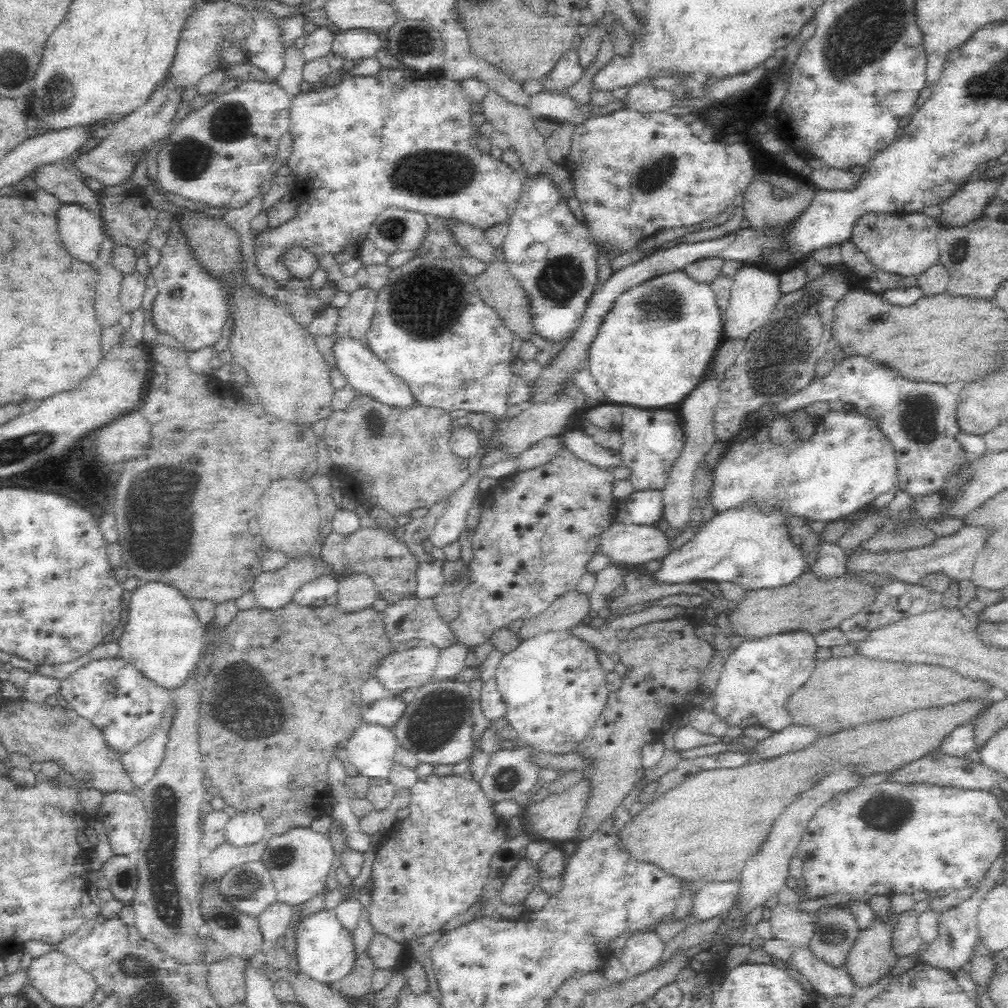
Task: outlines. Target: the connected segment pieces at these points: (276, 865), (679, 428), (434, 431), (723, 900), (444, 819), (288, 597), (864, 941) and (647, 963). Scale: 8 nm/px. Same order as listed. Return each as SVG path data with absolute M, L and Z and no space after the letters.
M294 827L284 834L268 837L259 860L272 877L276 901L293 907L304 904L324 890L334 858L331 841L327 837L310 827Z
M618 404L622 412L620 422L612 426L612 430L620 433L620 448L617 449L618 461L630 470L628 482L635 490L661 490L674 464L686 444L686 427L683 416L676 410L666 408L638 408L638 406Z
M356 390L352 401L325 421L323 439L333 463L332 475L346 496L369 508L382 508L394 517L422 513L436 502L448 499L469 477L467 460L456 456L447 445L451 430L449 413L424 405L394 408L373 396L370 391Z
M712 881L700 884L690 911L693 922L706 922L728 912L736 900L737 881Z
M432 774L419 778L407 792L410 794L409 814L403 820L398 820L390 828L389 837L386 839L386 842L383 842L375 850L376 860L374 860L373 864L373 877L376 881L376 888L372 896L373 905L367 908L369 910L370 922L374 925L377 932L387 934L390 938L398 942L405 942L410 938L414 938L414 936L422 936L422 934L440 931L440 926L444 922L448 922L448 920L454 918L457 914L466 912L474 905L485 887L494 852L498 850L501 844L504 844L504 841L508 837L504 823L498 820L493 813L493 803L486 798L478 782L473 781L467 775L438 776Z
M308 556L299 561L290 559L280 570L262 571L248 592L252 592L254 608L280 609L292 602L293 595L305 583L324 574L332 574L326 563L312 563Z
M878 922L859 932L843 966L855 990L876 984L896 964L899 957L890 949L891 934L892 926Z
M654 931L635 933L625 942L620 963L630 976L648 972L660 962L664 946L664 941Z

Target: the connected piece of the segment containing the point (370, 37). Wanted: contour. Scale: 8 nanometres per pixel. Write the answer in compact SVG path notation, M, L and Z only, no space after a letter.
M352 28L338 32L333 40L333 51L355 64L363 58L377 56L382 49L380 35L368 28Z

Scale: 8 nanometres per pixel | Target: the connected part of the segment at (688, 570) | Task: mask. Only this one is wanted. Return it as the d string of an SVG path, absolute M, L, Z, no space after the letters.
M750 505L717 513L685 544L659 559L658 568L650 570L645 578L655 584L709 580L717 585L729 581L738 584L743 591L788 586L806 573L807 564L800 546L792 543L784 519L778 513L756 514L756 509Z

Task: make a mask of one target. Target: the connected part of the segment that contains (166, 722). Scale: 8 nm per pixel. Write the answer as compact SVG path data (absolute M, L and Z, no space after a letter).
M168 698L168 704L162 708L158 725L148 734L148 738L121 753L124 770L136 790L140 790L162 764L180 707L177 698Z

